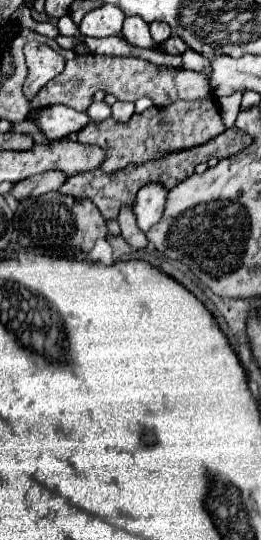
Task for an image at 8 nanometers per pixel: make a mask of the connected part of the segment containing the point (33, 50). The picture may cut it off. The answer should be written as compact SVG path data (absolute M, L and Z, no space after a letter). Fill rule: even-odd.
M36 41L28 42L23 49L26 58L32 58L32 62L28 62L28 80L26 80L26 90L24 96L28 100L32 100L40 86L50 82L52 78L56 78L62 70L64 70L64 58L60 54L56 54L52 48L46 48L44 44ZM48 74L48 78L46 78Z

